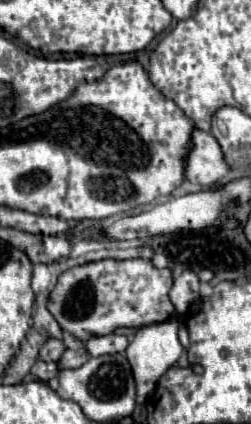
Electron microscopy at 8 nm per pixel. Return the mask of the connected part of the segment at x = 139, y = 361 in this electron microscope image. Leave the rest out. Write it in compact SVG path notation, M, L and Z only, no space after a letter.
M174 316L174 318L168 318L166 322L144 326L136 332L134 340L130 342L126 354L128 354L128 362L132 366L132 374L134 374L134 380L136 380L136 398L138 398L138 402L146 400L154 392L158 378L178 362L178 358L184 350L180 340L178 340L178 330L180 330L182 324L184 324L184 320Z

